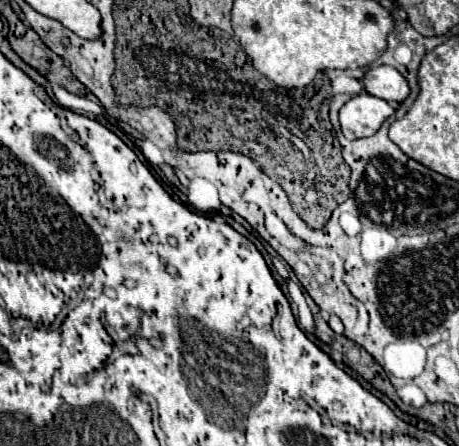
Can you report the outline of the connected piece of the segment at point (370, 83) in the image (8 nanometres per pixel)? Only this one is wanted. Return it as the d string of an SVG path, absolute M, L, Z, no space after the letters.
M369 66L359 82L367 94L387 102L403 102L409 96L407 80L393 66Z

